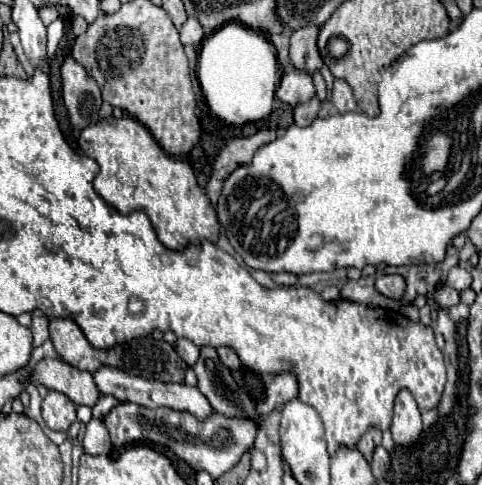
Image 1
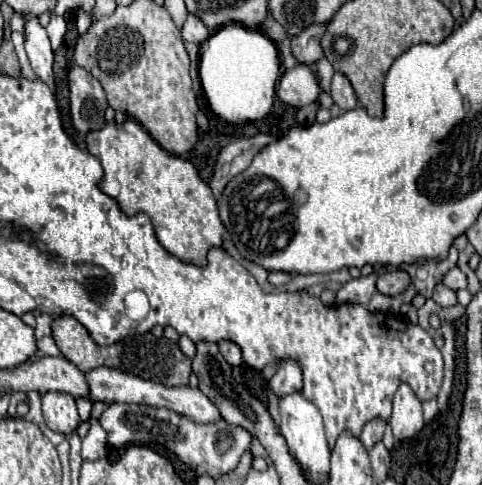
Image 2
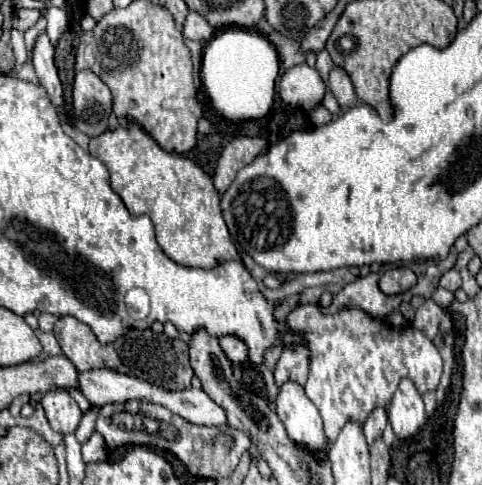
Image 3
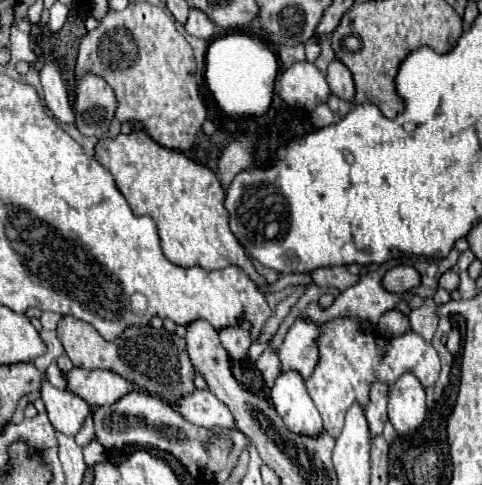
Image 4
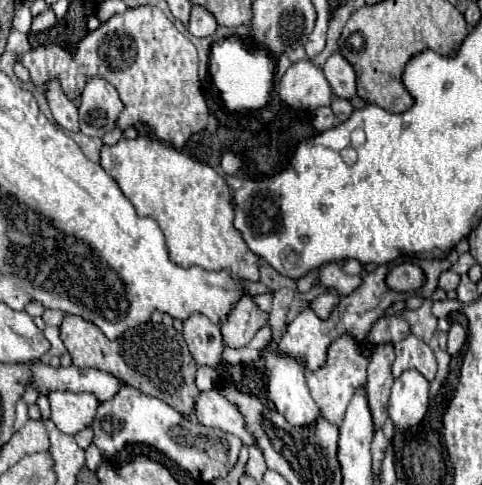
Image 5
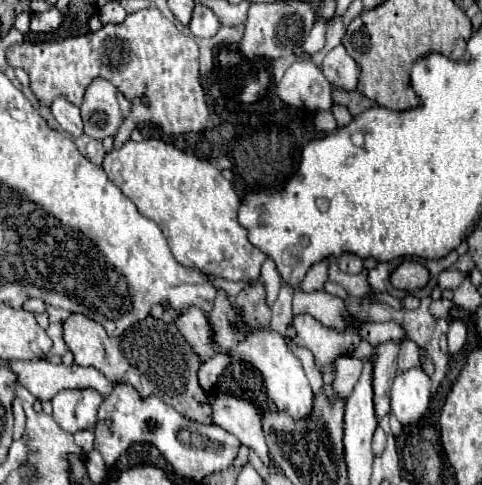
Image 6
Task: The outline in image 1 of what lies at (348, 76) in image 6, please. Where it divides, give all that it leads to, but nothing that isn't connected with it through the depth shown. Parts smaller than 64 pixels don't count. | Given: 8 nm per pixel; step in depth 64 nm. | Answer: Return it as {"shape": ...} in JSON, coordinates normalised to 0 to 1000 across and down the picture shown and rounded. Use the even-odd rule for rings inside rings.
{"shape":[[[697,161],[693,181],[689,181],[689,210],[701,223],[701,231],[726,231],[739,227],[739,206],[730,194],[730,181],[722,177],[718,165]]]}

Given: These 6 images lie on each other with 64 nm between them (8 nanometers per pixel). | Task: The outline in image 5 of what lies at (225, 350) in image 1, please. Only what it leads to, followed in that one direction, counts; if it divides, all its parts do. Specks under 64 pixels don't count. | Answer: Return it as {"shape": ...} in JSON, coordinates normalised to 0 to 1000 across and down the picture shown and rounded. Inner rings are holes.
{"shape":[[[506,606],[473,647],[469,664],[461,668],[461,697],[465,709],[477,718],[506,718],[531,685],[556,668],[556,643],[539,639],[527,623],[527,610]],[[485,689],[494,697],[485,697]]]}

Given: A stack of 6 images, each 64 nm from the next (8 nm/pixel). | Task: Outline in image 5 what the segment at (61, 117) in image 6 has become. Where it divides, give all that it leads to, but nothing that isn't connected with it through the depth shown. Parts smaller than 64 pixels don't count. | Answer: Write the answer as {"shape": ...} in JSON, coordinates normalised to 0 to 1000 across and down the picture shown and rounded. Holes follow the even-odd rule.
{"shape":[[[116,165],[100,169],[100,190],[95,190],[104,227],[112,247],[141,272],[162,272],[162,223],[133,198],[124,173]]]}

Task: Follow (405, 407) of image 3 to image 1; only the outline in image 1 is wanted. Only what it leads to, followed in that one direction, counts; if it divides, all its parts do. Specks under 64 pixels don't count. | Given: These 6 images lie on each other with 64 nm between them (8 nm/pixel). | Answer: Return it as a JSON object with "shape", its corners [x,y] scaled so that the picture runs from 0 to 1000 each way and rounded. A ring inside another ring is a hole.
{"shape":[[[830,804],[817,825],[817,866],[813,866],[813,903],[822,915],[855,915],[876,891],[871,841],[851,812],[851,804]]]}

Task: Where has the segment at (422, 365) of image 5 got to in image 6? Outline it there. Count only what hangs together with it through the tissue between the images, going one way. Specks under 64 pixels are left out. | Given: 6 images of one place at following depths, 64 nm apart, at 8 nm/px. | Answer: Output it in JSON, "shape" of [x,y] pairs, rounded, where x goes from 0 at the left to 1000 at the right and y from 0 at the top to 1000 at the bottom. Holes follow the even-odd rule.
{"shape":[[[855,701],[834,705],[830,730],[826,730],[826,759],[838,767],[846,759],[871,755],[871,734],[884,734],[884,726],[867,709],[859,709]]]}

